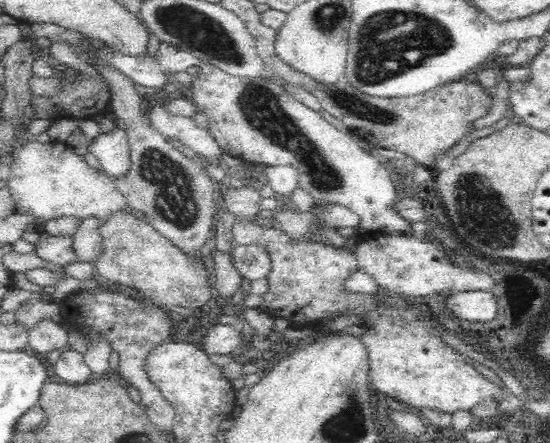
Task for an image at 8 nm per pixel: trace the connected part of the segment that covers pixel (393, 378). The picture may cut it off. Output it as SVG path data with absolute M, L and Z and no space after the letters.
M251 163L245 167L247 181L239 188L229 188L224 202L229 211L237 215L232 228L236 244L263 243L271 251L273 270L266 277L269 290L263 295L259 309L275 319L287 320L294 327L309 327L323 319L343 315L361 317L362 338L369 350L369 379L374 392L386 394L397 403L452 413L469 411L483 400L501 402L501 387L483 378L474 366L466 362L463 354L445 343L432 330L436 322L423 309L387 307L380 297L344 290L345 280L358 270L352 250L296 240L282 230L257 224L256 216L261 209L259 185L264 165Z

